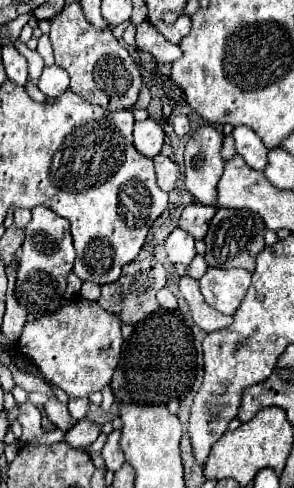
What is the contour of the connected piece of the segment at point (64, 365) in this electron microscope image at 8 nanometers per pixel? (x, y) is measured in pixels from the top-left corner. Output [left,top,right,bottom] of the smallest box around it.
[18,298,120,398]

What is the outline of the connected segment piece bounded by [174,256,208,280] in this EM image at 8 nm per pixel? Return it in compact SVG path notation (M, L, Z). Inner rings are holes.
M196 256L188 266L176 266L174 270L176 270L176 274L178 276L190 276L190 278L194 278L194 280L198 280L198 278L202 278L202 274L206 272L206 262L204 262L204 256Z

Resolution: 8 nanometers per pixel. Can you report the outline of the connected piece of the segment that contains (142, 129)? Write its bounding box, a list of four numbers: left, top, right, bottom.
[134,120,164,158]

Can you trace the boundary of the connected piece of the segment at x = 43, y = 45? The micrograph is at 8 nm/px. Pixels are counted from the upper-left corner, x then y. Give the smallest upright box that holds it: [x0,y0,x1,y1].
[38,34,54,62]

